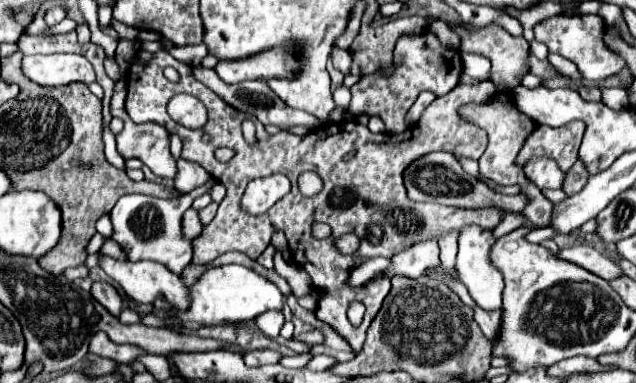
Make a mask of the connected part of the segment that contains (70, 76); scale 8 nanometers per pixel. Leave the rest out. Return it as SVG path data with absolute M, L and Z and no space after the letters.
M81 54L23 56L23 74L41 86L65 86L67 82L95 80L93 66Z

